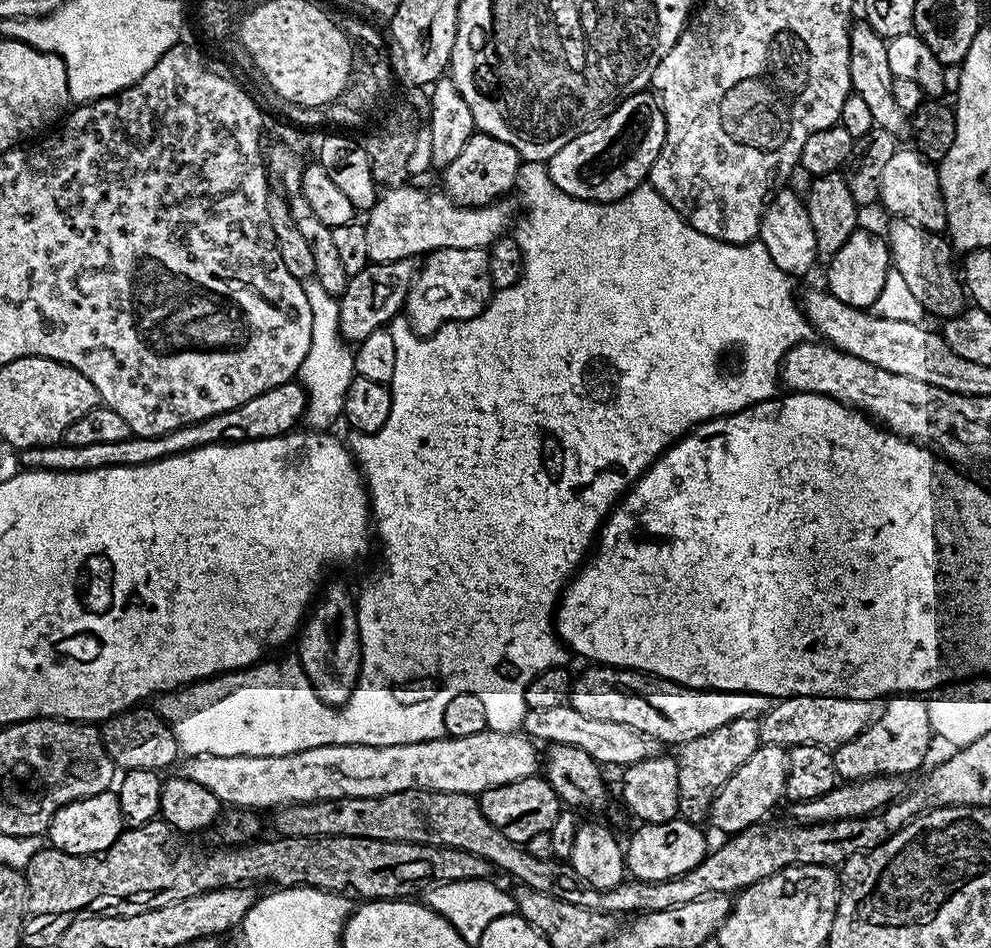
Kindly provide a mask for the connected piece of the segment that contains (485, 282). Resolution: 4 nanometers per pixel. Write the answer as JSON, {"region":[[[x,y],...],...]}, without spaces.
{"region":[[[440,248],[437,252],[427,253],[421,270],[412,283],[408,300],[404,304],[404,312],[408,325],[420,337],[429,336],[450,322],[469,320],[482,314],[493,295],[490,262],[485,249]]]}

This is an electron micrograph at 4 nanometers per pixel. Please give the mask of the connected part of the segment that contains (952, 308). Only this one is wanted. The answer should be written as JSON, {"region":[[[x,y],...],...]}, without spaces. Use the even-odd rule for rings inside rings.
{"region":[[[896,218],[892,221],[886,231],[891,267],[902,274],[906,286],[910,286],[914,298],[922,302],[929,317],[960,315],[966,307],[966,289],[958,279],[958,264],[952,261],[954,249],[951,243],[939,231],[921,228],[911,219]]]}

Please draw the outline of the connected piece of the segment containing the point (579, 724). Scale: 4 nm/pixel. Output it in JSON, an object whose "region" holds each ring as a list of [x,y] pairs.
{"region":[[[567,702],[550,706],[550,710],[527,709],[524,713],[522,732],[533,742],[544,740],[545,745],[578,746],[578,750],[586,750],[586,754],[590,754],[590,758],[594,758],[601,766],[627,766],[634,762],[642,762],[646,758],[654,758],[662,752],[658,738],[653,738],[642,730],[634,730],[634,726],[626,726],[622,722],[602,722],[599,718],[586,718],[586,714],[574,710]]]}

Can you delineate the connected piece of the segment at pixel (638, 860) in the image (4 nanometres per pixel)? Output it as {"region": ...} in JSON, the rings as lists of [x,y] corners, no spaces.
{"region":[[[667,820],[657,824],[639,825],[640,829],[626,840],[626,868],[637,880],[662,882],[694,870],[710,851],[710,843],[704,837],[704,828],[681,820]]]}

